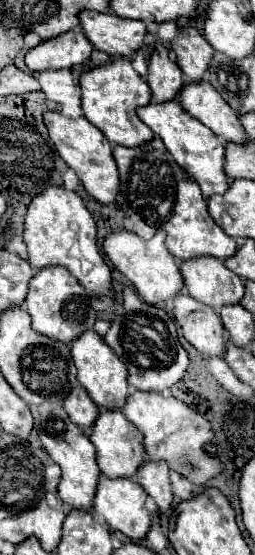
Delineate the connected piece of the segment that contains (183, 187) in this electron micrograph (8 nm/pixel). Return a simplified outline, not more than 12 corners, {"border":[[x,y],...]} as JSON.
{"border":[[161,139],[115,145],[117,203],[179,259],[235,255],[235,239]]}

